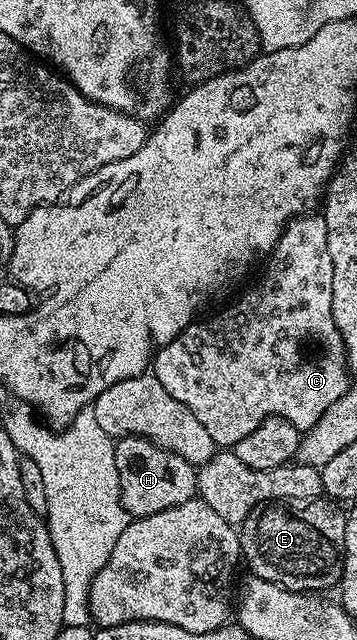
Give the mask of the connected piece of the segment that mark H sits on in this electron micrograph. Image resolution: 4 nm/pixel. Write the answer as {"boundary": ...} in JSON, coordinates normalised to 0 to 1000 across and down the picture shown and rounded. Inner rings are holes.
{"boundary":[[[333,684],[319,705],[325,744],[336,744],[336,781],[367,811],[493,794],[493,788],[515,788],[552,773],[552,733],[515,713],[493,713],[493,706],[471,706],[409,684]]]}

